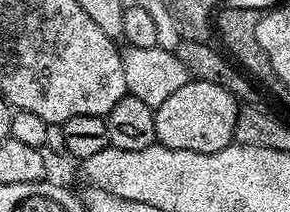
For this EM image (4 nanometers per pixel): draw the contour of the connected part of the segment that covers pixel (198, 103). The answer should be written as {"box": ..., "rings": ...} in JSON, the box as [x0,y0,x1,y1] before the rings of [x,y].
{"box":[155,79,240,154],"rings":[[[188,79],[185,86],[173,90],[170,98],[165,98],[161,106],[155,109],[155,138],[158,143],[173,150],[193,150],[197,154],[213,154],[225,150],[235,140],[235,124],[239,120],[240,101],[229,90],[211,82]]]}

